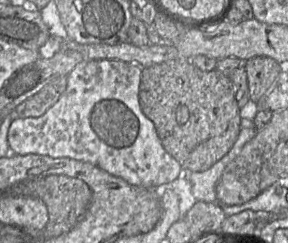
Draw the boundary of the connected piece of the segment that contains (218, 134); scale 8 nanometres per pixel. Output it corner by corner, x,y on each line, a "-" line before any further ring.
177,58
143,67
138,96
140,108
154,124
163,148
178,161
184,173
203,172
211,168
231,150
242,128
241,109
229,76
216,69
202,71
190,59

